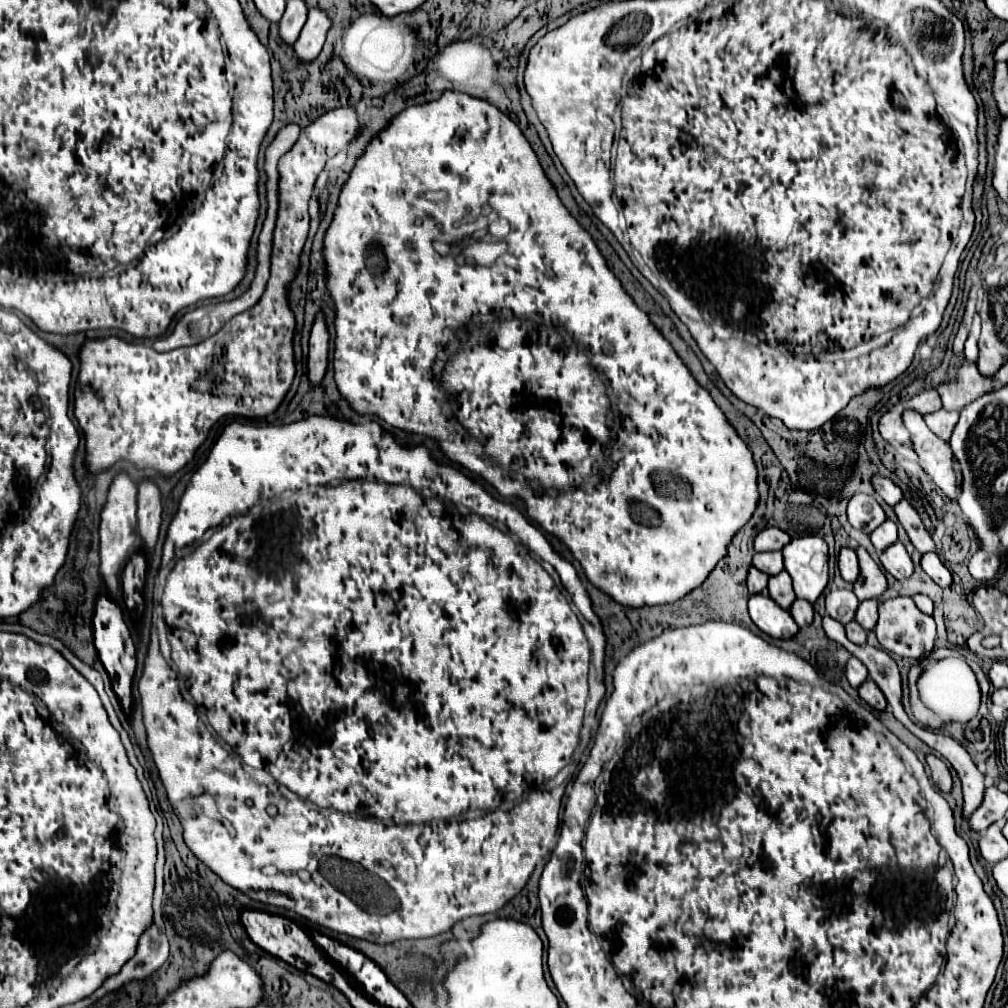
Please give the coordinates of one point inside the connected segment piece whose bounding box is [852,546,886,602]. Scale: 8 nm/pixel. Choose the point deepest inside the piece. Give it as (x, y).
(871, 582)

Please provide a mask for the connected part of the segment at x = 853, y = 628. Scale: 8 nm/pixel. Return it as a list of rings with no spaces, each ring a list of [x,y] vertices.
[[[854,620],[850,624],[846,624],[846,636],[854,644],[866,644],[866,630]]]

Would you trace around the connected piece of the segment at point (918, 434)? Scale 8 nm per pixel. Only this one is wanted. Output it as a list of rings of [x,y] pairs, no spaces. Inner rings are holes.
[[[908,410],[902,414],[904,426],[910,432],[912,448],[918,454],[918,464],[930,476],[930,480],[950,498],[956,500],[960,484],[956,480],[956,458],[948,442],[938,438],[922,420],[920,412]]]

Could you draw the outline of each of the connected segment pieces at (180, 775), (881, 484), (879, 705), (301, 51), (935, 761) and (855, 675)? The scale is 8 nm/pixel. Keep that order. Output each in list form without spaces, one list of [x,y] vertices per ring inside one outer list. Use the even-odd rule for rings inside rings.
[[[308,416],[308,418],[304,418],[304,420],[298,420],[298,422],[290,422],[290,424],[282,425],[273,423],[264,425],[240,424],[240,422],[232,422],[232,424],[228,424],[228,426],[224,428],[224,432],[220,434],[220,438],[216,440],[216,444],[212,446],[212,450],[210,450],[206,462],[196,470],[196,474],[190,478],[190,482],[188,482],[188,486],[186,486],[186,490],[184,490],[184,496],[182,496],[182,500],[180,500],[180,508],[178,508],[178,512],[174,514],[174,518],[172,518],[172,522],[170,522],[170,528],[168,528],[168,534],[166,534],[166,542],[164,542],[163,545],[161,564],[168,564],[168,562],[172,561],[172,558],[174,558],[174,548],[194,544],[196,540],[200,540],[200,538],[204,536],[204,532],[206,532],[208,528],[220,528],[220,530],[214,532],[210,540],[206,540],[206,542],[202,542],[200,546],[196,546],[190,554],[178,558],[176,564],[174,564],[174,568],[172,568],[170,574],[166,576],[166,586],[164,586],[164,594],[162,594],[162,602],[160,602],[160,604],[162,604],[164,620],[166,620],[168,630],[170,630],[170,632],[168,632],[168,640],[170,640],[170,648],[172,648],[172,660],[174,660],[174,664],[176,664],[176,668],[178,668],[178,674],[184,678],[184,684],[188,686],[188,690],[190,690],[194,702],[206,710],[208,722],[212,724],[212,728],[216,730],[216,734],[222,738],[222,742],[228,744],[228,746],[242,758],[244,764],[248,764],[248,766],[252,766],[252,768],[268,770],[270,776],[272,776],[278,784],[286,786],[290,792],[294,792],[294,794],[298,794],[300,798],[304,798],[304,802],[302,802],[302,800],[288,800],[282,792],[276,792],[276,802],[272,802],[272,804],[278,808],[278,814],[276,814],[276,816],[268,816],[268,814],[266,814],[266,806],[268,806],[268,802],[266,802],[266,804],[258,804],[258,802],[256,802],[256,800],[258,800],[258,792],[254,794],[254,788],[262,788],[262,786],[256,784],[256,782],[246,774],[246,770],[240,766],[240,760],[238,760],[238,758],[232,758],[226,750],[220,748],[218,742],[212,742],[212,734],[206,730],[204,722],[198,718],[196,708],[194,708],[192,704],[188,704],[188,702],[182,698],[182,694],[180,694],[180,690],[178,690],[176,674],[168,668],[164,656],[160,654],[158,636],[150,636],[148,654],[146,654],[146,660],[144,660],[144,672],[142,672],[142,676],[140,676],[138,690],[140,690],[140,700],[142,700],[142,714],[144,714],[144,726],[146,726],[146,736],[148,736],[148,748],[150,748],[150,752],[152,752],[154,764],[156,764],[156,768],[158,768],[158,772],[160,772],[160,778],[162,778],[162,784],[164,784],[164,788],[166,788],[168,800],[170,800],[172,808],[176,808],[176,804],[178,804],[182,798],[186,798],[188,794],[200,794],[200,792],[204,792],[204,790],[208,788],[208,792],[214,796],[216,806],[218,806],[218,812],[220,812],[220,816],[222,816],[222,820],[214,820],[214,818],[206,818],[206,816],[182,816],[180,812],[176,812],[178,818],[180,818],[180,824],[182,824],[182,838],[184,838],[186,846],[190,848],[190,852],[192,852],[200,862],[204,862],[204,866],[208,866],[216,876],[220,876],[228,886],[232,886],[232,888],[236,888],[236,890],[248,894],[248,896],[250,896],[252,900],[256,900],[256,902],[262,902],[262,904],[268,904],[268,906],[276,906],[276,908],[284,908],[284,910],[294,912],[294,914],[306,918],[308,922],[318,924],[318,926],[324,926],[324,928],[328,928],[328,930],[332,930],[332,932],[346,934],[346,936],[360,938],[360,940],[368,940],[368,942],[374,942],[374,944],[394,944],[394,942],[400,942],[400,940],[414,940],[414,938],[430,938],[430,936],[438,936],[438,934],[450,932],[452,926],[454,926],[456,922],[460,922],[460,920],[464,920],[464,918],[468,918],[468,916],[484,916],[484,914],[490,914],[490,912],[498,912],[508,900],[512,900],[516,894],[522,892],[522,888],[528,884],[528,878],[530,878],[530,874],[534,872],[536,864],[538,864],[538,862],[540,862],[540,860],[542,860],[542,858],[556,846],[556,842],[558,842],[560,806],[562,806],[564,790],[544,790],[544,784],[546,784],[550,778],[554,778],[566,764],[570,764],[572,754],[574,754],[574,750],[578,748],[578,744],[580,744],[580,748],[578,748],[579,752],[577,751],[578,754],[583,754],[584,750],[586,750],[586,746],[588,746],[588,742],[590,742],[590,736],[592,736],[590,732],[592,732],[592,728],[598,724],[598,714],[596,714],[596,712],[598,712],[598,706],[600,706],[600,702],[602,702],[602,698],[604,698],[604,694],[606,694],[606,684],[604,684],[604,650],[606,650],[606,636],[604,636],[604,632],[602,632],[602,622],[598,620],[598,614],[592,610],[590,594],[588,594],[586,586],[582,584],[582,580],[578,578],[576,568],[572,566],[572,562],[568,562],[566,558],[562,558],[560,554],[556,554],[556,550],[552,548],[552,544],[550,544],[550,542],[546,540],[546,536],[542,534],[542,530],[540,530],[538,526],[534,526],[534,524],[532,524],[532,522],[530,522],[530,520],[528,520],[528,518],[526,518],[514,504],[496,500],[496,498],[494,498],[494,496],[492,496],[480,482],[476,482],[476,480],[464,476],[458,468],[452,468],[452,466],[448,466],[448,464],[442,464],[442,462],[434,460],[432,454],[430,454],[430,450],[428,450],[424,444],[420,444],[420,446],[412,446],[412,448],[410,448],[410,446],[402,446],[402,444],[398,444],[396,436],[394,436],[392,432],[386,432],[378,422],[352,424],[352,422],[346,422],[346,420],[332,418],[332,416]],[[446,500],[450,500],[450,502],[454,502],[454,504],[464,504],[464,506],[470,510],[470,514],[466,514],[466,516],[460,514],[460,512],[454,508],[454,504],[450,504],[450,502],[446,502]],[[254,504],[268,504],[268,506],[266,506],[266,516],[272,516],[272,518],[274,518],[274,532],[270,532],[270,524],[268,524],[268,520],[272,520],[272,518],[262,520],[262,508],[258,508],[258,506],[254,506]],[[482,516],[492,518],[492,520],[496,520],[496,522],[502,522],[510,532],[518,534],[518,536],[522,538],[522,544],[526,544],[526,546],[522,546],[520,542],[516,542],[508,532],[502,532],[496,524],[492,524],[490,520],[486,520],[486,518],[482,518]],[[530,552],[538,554],[542,560],[550,562],[550,564],[556,568],[556,572],[558,572],[558,576],[560,576],[560,580],[562,580],[562,586],[572,594],[572,600],[574,600],[574,604],[576,604],[576,608],[579,610],[578,613],[582,618],[582,622],[580,622],[578,616],[574,614],[570,602],[566,600],[566,596],[562,594],[562,590],[556,586],[556,582],[552,580],[552,576],[540,566],[540,562],[536,562],[536,558],[534,558]],[[590,648],[592,648],[592,664],[598,668],[598,678],[594,678],[594,680],[590,678],[590,696],[588,696]],[[508,794],[514,794],[514,798],[516,798],[516,796],[518,796],[518,798],[524,798],[524,802],[516,804],[512,810],[500,810],[500,804],[506,802]],[[306,800],[310,800],[310,802],[316,804],[318,808],[332,808],[332,810],[338,810],[338,812],[330,812],[330,810],[328,810],[328,812],[326,812],[326,810],[313,810],[308,806]],[[340,810],[350,810],[352,816],[342,816]],[[272,864],[274,864],[274,870],[276,870],[276,872],[266,876],[262,870],[264,870],[266,866],[272,866]],[[300,870],[306,870],[308,876],[310,876],[310,880],[306,880],[306,882],[300,880]]]
[[[874,476],[872,478],[872,488],[876,490],[876,494],[888,504],[888,506],[894,506],[900,498],[902,498],[902,490],[888,478],[882,478],[882,476]]]
[[[866,680],[860,688],[858,688],[858,696],[868,704],[872,706],[874,710],[884,710],[886,708],[886,698],[882,696],[880,688],[874,684],[874,680]]]
[[[310,8],[308,22],[304,24],[304,28],[300,32],[300,38],[294,44],[296,54],[298,54],[300,60],[310,62],[320,54],[330,26],[332,26],[330,16],[326,12],[322,12],[322,8]]]
[[[928,754],[928,756],[926,756],[926,762],[928,762],[930,770],[932,770],[932,780],[934,780],[934,784],[936,784],[942,792],[948,792],[948,790],[952,788],[952,776],[950,776],[948,766],[946,766],[938,756],[934,756],[934,754]]]
[[[852,656],[848,660],[848,666],[846,666],[846,678],[848,678],[852,688],[858,688],[868,678],[868,670],[866,670],[866,666],[858,658]]]

